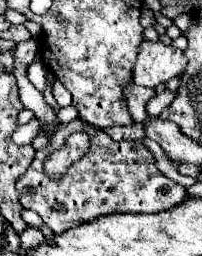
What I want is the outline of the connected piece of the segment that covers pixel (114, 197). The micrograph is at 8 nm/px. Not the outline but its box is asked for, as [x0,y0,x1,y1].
[16,119,186,233]

